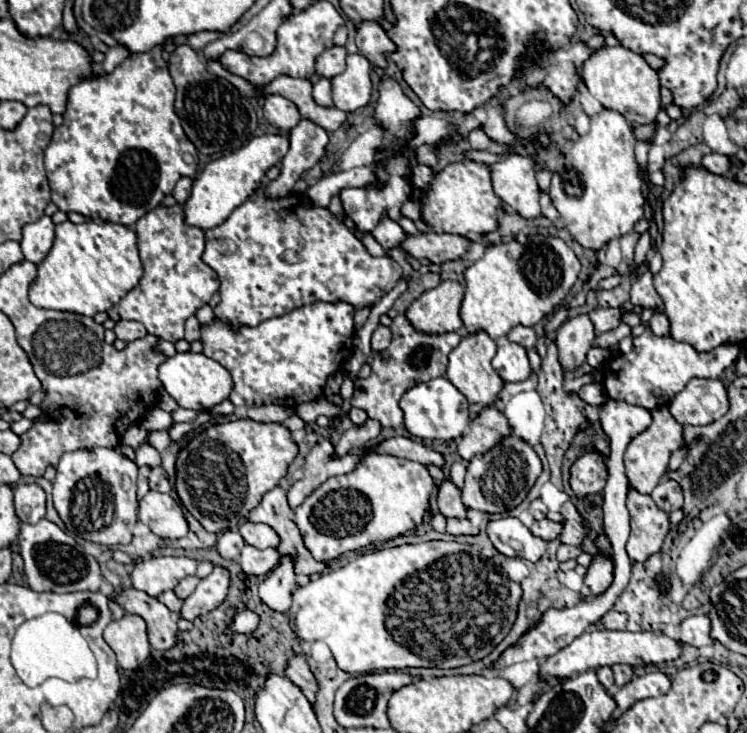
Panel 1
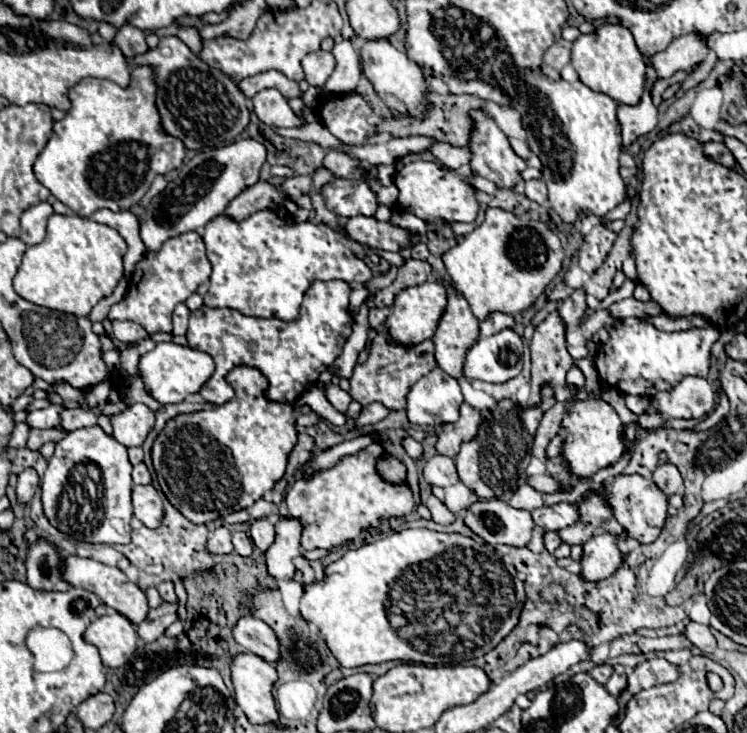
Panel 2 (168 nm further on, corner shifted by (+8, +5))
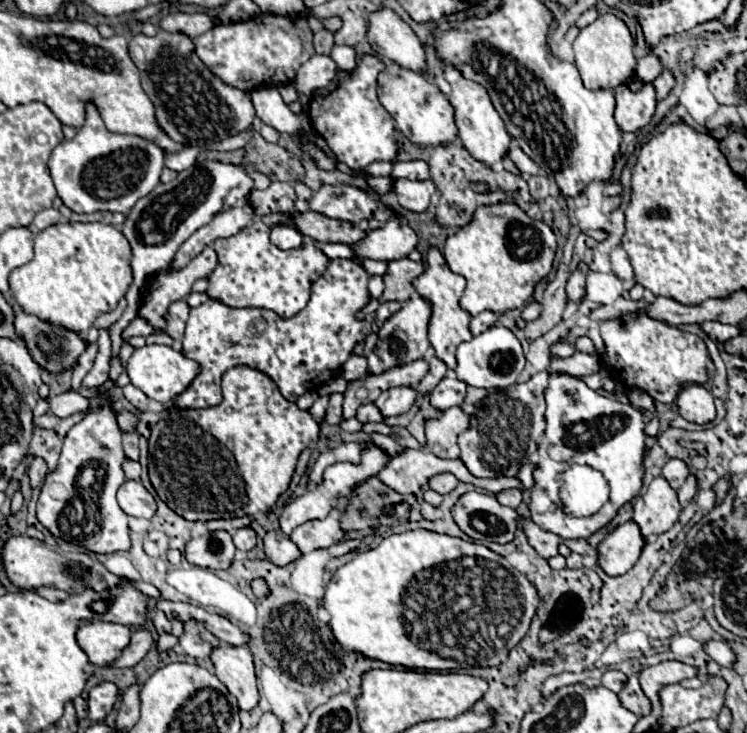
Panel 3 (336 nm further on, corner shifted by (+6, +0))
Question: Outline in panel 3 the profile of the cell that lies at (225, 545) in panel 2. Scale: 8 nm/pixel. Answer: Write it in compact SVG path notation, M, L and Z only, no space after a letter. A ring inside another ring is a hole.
M212 531L186 543L186 561L204 569L228 569L236 547L228 531Z

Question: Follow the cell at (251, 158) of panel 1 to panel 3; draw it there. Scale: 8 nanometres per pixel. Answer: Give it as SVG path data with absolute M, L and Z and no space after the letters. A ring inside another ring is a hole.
M198 161L186 171L180 171L178 177L170 183L158 183L150 195L142 197L126 215L122 233L128 239L132 247L132 259L130 267L134 273L134 281L126 293L128 307L124 315L110 327L110 339L112 339L112 357L117 357L122 347L122 331L128 327L128 323L136 317L142 293L146 289L148 279L152 279L156 273L166 269L170 261L174 259L178 247L200 227L210 223L214 215L230 209L236 201L246 197L250 189L254 187L252 179L248 177L246 167L230 165L230 163L216 163L216 161Z

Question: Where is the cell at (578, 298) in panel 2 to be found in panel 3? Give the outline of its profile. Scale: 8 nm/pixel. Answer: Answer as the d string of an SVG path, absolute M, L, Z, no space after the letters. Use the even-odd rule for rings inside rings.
M584 261L578 263L578 267L570 273L568 285L566 285L566 293L570 301L580 301L584 297L584 289L586 289L586 273L588 273L588 265Z

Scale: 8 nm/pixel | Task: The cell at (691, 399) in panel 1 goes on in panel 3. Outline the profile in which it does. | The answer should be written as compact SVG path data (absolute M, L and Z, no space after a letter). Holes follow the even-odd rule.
M686 385L678 393L678 411L686 421L706 425L714 421L716 409L714 409L714 397L712 393L702 385Z

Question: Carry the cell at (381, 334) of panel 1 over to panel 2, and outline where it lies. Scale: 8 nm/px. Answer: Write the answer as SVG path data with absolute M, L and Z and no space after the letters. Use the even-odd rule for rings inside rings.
M372 308L370 310L370 328L378 328L388 318L390 308Z

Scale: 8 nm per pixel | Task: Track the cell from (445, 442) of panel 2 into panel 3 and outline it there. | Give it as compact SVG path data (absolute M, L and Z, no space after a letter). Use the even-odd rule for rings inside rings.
M450 407L442 411L440 417L426 421L426 447L442 459L456 459L460 449L456 437L468 427L470 417L462 413L460 407Z

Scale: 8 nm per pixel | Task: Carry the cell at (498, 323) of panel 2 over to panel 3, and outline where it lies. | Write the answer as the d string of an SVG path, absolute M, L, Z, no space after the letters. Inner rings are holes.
M484 311L484 313L478 313L478 315L470 317L470 325L468 325L468 327L470 327L472 335L478 335L478 333L486 331L488 327L492 327L492 325L496 323L496 319L498 319L496 313L492 313L492 311Z

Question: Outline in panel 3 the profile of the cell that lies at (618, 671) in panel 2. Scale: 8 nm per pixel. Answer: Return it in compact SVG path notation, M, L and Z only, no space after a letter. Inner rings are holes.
M630 677L630 679L628 679L626 687L618 693L618 697L620 697L620 703L622 703L626 709L630 709L632 713L636 713L638 717L648 715L650 709L652 709L650 699L644 695L644 691L642 691L642 687L640 687L640 683L638 683L636 677Z

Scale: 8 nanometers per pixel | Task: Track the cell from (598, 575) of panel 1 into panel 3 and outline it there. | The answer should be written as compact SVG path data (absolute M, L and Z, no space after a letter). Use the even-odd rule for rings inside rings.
M628 521L616 527L600 543L598 563L612 577L624 575L638 561L642 547L644 547L644 537L640 533L640 527L634 521Z

